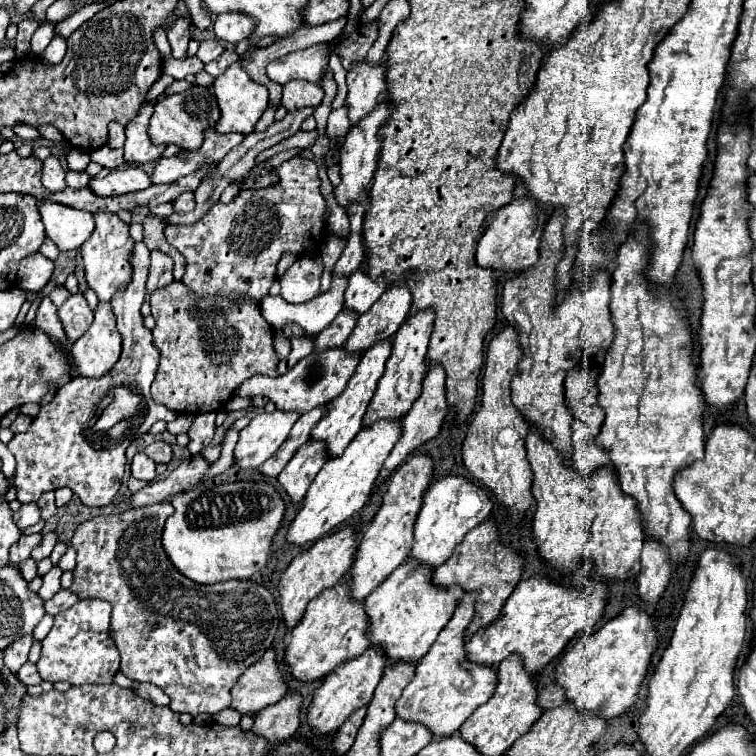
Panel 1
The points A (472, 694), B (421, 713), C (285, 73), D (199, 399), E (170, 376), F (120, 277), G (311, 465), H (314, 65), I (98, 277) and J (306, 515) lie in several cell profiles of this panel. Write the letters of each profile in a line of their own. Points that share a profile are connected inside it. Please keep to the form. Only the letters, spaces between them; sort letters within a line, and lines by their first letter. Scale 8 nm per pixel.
A B
C H
D E
F I
G
J

